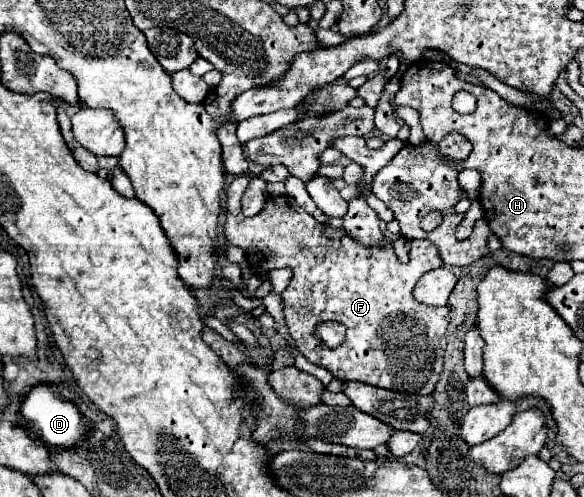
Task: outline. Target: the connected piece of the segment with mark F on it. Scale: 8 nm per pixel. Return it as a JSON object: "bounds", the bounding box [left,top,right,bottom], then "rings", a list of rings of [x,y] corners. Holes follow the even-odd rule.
{"bounds":[225,174,449,394],"rings":[[[245,174],[243,178],[235,178],[231,182],[231,186],[227,188],[227,222],[225,222],[225,236],[227,240],[233,244],[233,246],[239,246],[247,252],[247,262],[249,266],[259,274],[259,272],[269,272],[273,268],[279,268],[279,266],[289,266],[293,270],[293,278],[289,282],[289,286],[283,290],[283,302],[285,302],[285,322],[287,322],[287,328],[289,328],[289,334],[291,338],[295,340],[297,344],[297,350],[313,364],[317,366],[323,366],[327,368],[337,380],[341,382],[349,382],[349,380],[355,380],[355,382],[363,382],[363,384],[371,384],[371,386],[379,386],[379,388],[387,388],[387,390],[397,390],[397,392],[409,392],[409,394],[431,394],[435,390],[435,384],[443,372],[443,362],[445,362],[445,346],[447,346],[447,340],[445,340],[445,328],[449,324],[449,308],[447,306],[439,306],[439,308],[431,308],[431,306],[425,306],[425,304],[417,304],[417,300],[413,298],[413,286],[417,284],[417,280],[433,270],[433,268],[439,268],[443,266],[443,260],[435,248],[435,244],[431,240],[413,240],[411,242],[411,250],[409,250],[409,262],[401,262],[391,246],[391,240],[385,238],[379,246],[363,246],[359,244],[357,240],[353,240],[353,236],[345,230],[345,228],[333,228],[329,224],[319,224],[313,216],[309,216],[307,212],[303,212],[303,208],[299,208],[295,204],[295,200],[287,198],[287,206],[275,206],[275,196],[267,196],[267,202],[263,206],[263,210],[253,216],[253,218],[245,218],[241,214],[241,196],[245,194],[247,190],[247,184],[251,182],[253,176]],[[325,320],[337,320],[341,324],[345,324],[347,328],[347,334],[345,334],[345,340],[341,346],[337,346],[335,350],[329,350],[329,352],[315,352],[315,338],[313,338],[313,328],[315,324],[319,322],[325,322]]]}

